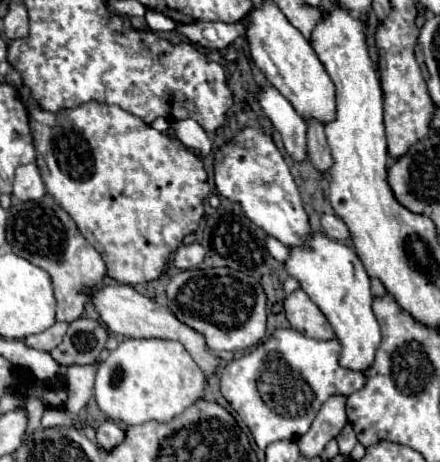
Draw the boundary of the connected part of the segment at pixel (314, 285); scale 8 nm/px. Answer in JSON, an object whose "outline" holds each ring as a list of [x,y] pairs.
{"outline":[[[311,231],[311,237],[303,245],[289,247],[289,257],[283,263],[283,269],[299,281],[301,289],[311,297],[311,301],[323,311],[323,315],[331,323],[343,347],[339,363],[353,371],[363,371],[363,367],[367,369],[373,363],[375,351],[381,343],[381,331],[371,311],[373,297],[369,289],[369,275],[365,273],[361,261],[355,271],[353,259],[359,257],[345,243],[333,241],[319,231]]]}

